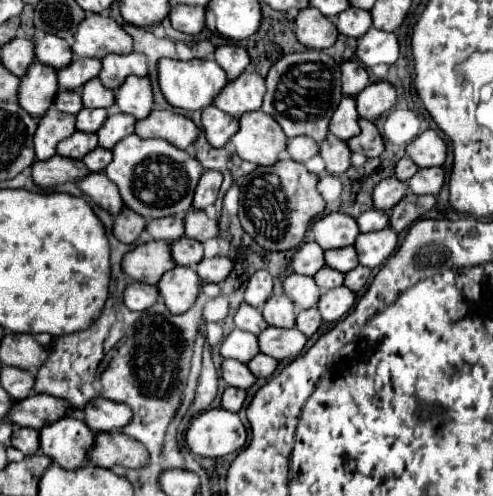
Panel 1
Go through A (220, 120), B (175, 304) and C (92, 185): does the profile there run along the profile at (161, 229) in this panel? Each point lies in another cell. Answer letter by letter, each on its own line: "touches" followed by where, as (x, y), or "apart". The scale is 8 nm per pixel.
A: apart
B: apart
C: apart

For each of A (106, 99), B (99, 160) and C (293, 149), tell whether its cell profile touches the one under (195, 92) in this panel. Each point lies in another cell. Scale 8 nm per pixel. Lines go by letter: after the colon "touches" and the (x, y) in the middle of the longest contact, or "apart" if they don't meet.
A: apart
B: apart
C: apart

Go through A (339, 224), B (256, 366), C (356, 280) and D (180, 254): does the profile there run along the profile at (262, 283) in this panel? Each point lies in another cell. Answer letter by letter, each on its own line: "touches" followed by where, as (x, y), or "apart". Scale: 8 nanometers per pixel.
A: apart
B: apart
C: apart
D: apart

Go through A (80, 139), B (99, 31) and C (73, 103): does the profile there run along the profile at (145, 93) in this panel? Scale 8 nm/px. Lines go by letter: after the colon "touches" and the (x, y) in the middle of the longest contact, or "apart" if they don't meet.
A: apart
B: apart
C: apart

